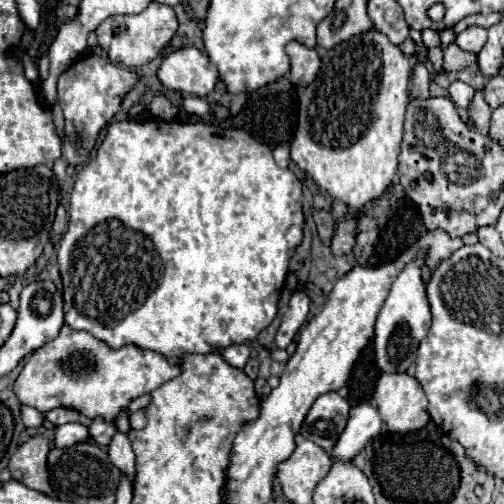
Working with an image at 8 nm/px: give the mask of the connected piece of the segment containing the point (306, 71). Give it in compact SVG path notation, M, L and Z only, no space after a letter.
M293 40L287 44L287 56L291 60L289 78L295 86L305 86L317 76L317 72L321 68L321 60L319 60L315 48L309 48L309 46Z

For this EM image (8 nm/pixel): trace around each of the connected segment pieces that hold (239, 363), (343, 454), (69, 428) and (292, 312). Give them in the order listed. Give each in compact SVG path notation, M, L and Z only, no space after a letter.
M231 344L223 350L223 358L235 368L243 368L249 358L249 348L245 344Z
M361 402L351 406L349 422L339 436L337 444L331 450L333 458L339 460L353 460L357 452L367 444L367 440L375 438L383 430L383 420L377 408L369 402Z
M63 424L63 426L57 426L57 430L55 430L57 448L67 448L67 446L79 444L87 438L89 438L89 432L87 432L87 426L83 426L83 424Z
M295 292L291 296L289 308L283 314L283 322L281 322L281 326L277 330L277 336L275 336L277 348L287 348L293 342L295 334L299 332L301 324L307 318L307 312L309 312L309 298L305 296L305 292Z

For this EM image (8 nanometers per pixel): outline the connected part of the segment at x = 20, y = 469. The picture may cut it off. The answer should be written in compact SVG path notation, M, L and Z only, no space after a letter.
M37 434L15 450L15 454L9 460L9 470L11 476L21 484L39 490L47 496L53 496L47 472L47 454L49 454L49 438Z

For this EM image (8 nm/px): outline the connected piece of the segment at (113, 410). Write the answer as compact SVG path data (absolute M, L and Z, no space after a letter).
M65 324L55 340L47 342L29 356L15 380L13 392L21 404L33 406L41 414L63 406L73 408L87 418L101 416L107 422L113 422L119 410L131 400L157 390L177 374L179 366L169 364L167 358L157 352L141 350L137 346L111 350L89 332L75 332Z

